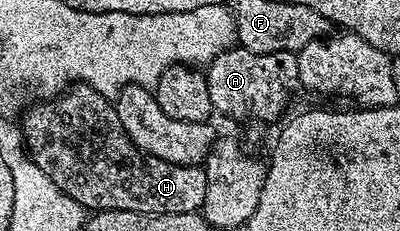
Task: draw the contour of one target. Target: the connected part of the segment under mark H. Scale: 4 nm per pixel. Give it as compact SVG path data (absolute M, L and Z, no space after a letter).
M77 83L59 95L33 102L31 106L23 112L22 122L27 154L62 193L68 194L89 212L133 211L143 215L165 215L190 213L203 208L206 201L206 173L203 166L174 165L170 161L162 161L162 157L154 157L138 149L138 145L126 137L122 121L118 121L115 102L109 96L98 93L98 89L89 87L87 83Z

